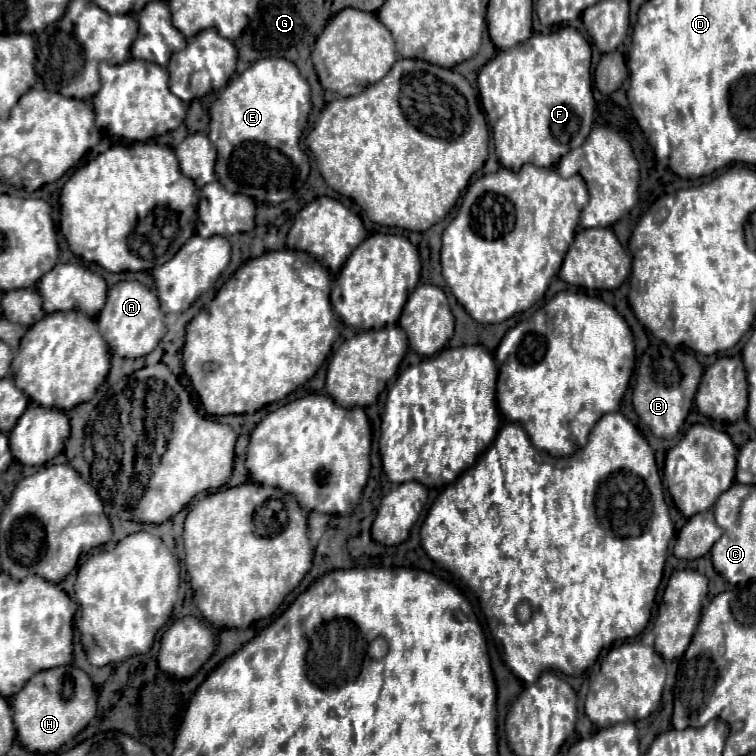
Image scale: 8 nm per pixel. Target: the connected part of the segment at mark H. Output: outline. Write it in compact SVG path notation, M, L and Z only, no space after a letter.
M72 664L38 672L16 694L12 702L18 740L30 752L56 752L60 746L88 726L96 714L96 690L88 674Z

